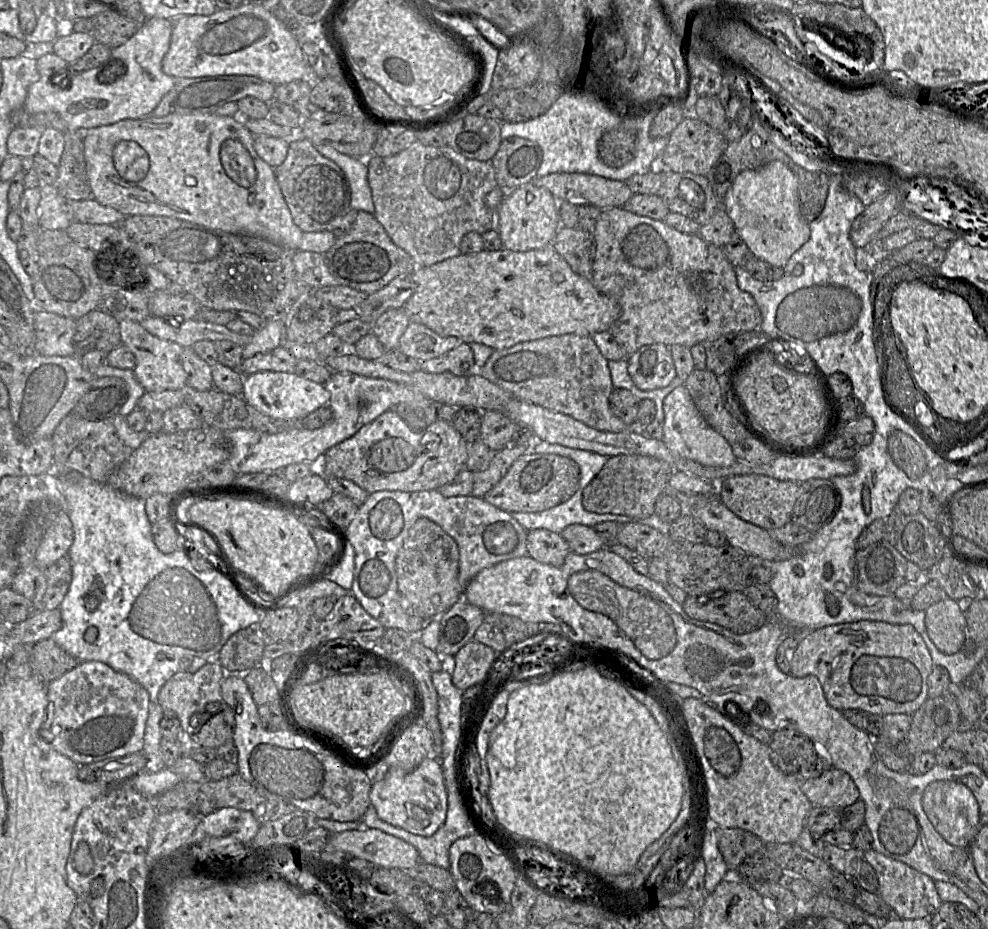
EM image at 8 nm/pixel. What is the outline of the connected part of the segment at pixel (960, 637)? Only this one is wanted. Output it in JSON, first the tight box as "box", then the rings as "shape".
{"box":[925,597,967,654],"shape":[[[944,597],[925,611],[927,634],[944,654],[960,651],[967,641],[964,603]]]}

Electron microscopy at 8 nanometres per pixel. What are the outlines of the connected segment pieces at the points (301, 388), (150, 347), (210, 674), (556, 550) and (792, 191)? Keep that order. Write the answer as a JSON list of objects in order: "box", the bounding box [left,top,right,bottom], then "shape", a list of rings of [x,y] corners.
[{"box":[243,371,330,421],"shape":[[[262,371],[243,377],[243,399],[259,412],[274,419],[300,421],[320,407],[328,405],[330,400],[330,392],[323,384],[305,379],[295,372]]]},{"box":[120,320,186,392],"shape":[[[120,320],[121,344],[129,348],[135,357],[133,372],[145,392],[177,390],[186,386],[186,372],[182,366],[183,347],[150,334],[140,323]]]},{"box":[159,662,226,739],"shape":[[[219,662],[206,663],[195,673],[176,672],[161,688],[159,703],[176,714],[184,739],[190,717],[208,703],[222,701],[221,683],[226,674]]]},{"box":[527,529,570,567],"shape":[[[532,529],[527,533],[527,555],[537,561],[559,567],[570,552],[561,534],[547,529]]]},{"box":[721,161,810,268],"shape":[[[771,161],[759,168],[739,173],[728,189],[721,207],[733,221],[736,235],[747,244],[753,256],[772,267],[784,268],[790,257],[810,238],[809,223],[800,211],[798,177],[781,161]]]}]

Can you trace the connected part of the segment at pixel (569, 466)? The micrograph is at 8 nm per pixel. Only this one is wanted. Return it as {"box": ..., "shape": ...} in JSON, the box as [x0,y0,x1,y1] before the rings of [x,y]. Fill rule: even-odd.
{"box":[483,450,580,513],"shape":[[[530,450],[514,461],[503,478],[483,498],[509,513],[540,512],[570,499],[579,488],[579,482],[580,467],[572,459]]]}

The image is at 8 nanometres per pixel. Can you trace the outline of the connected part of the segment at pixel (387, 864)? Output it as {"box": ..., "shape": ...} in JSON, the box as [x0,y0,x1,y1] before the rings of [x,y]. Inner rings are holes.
{"box":[324,829,421,870],"shape":[[[356,829],[332,834],[324,851],[344,851],[354,857],[370,861],[379,867],[399,870],[410,870],[421,862],[419,852],[413,845],[379,829]]]}

